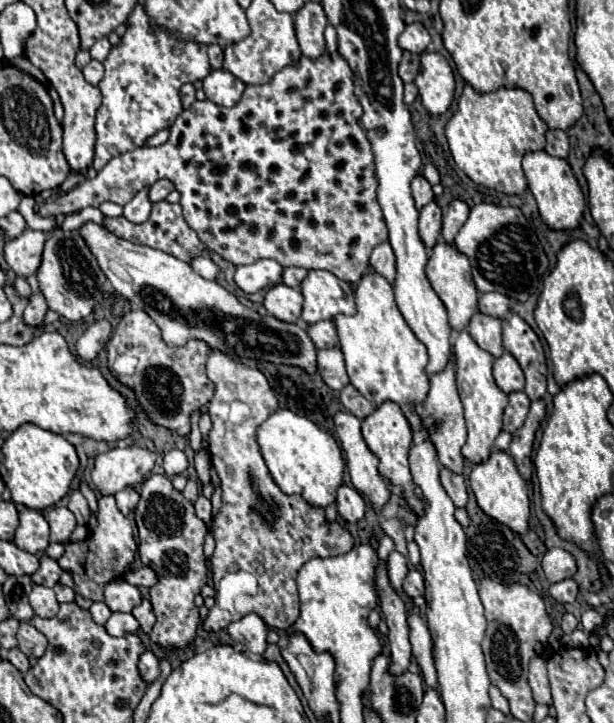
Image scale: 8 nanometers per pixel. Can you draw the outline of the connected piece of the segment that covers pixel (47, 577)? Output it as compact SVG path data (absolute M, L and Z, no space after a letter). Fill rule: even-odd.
M46 555L40 557L40 569L32 575L32 581L36 585L44 585L44 587L54 587L60 579L62 569L58 567L58 563Z

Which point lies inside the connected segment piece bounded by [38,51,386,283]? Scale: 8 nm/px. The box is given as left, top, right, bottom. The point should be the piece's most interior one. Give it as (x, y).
(287, 173)

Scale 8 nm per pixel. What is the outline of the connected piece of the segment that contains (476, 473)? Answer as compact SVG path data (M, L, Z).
M494 449L486 461L480 461L472 467L470 473L470 487L476 495L480 509L490 515L492 519L508 525L516 533L526 533L528 529L528 515L530 515L530 499L524 479L520 477L514 459L506 451Z

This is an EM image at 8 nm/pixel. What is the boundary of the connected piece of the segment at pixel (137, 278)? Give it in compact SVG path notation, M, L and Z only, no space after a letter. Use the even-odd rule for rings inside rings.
M86 223L80 233L86 239L90 251L96 255L114 291L126 297L134 307L144 309L158 323L168 345L184 345L188 339L202 339L212 349L234 359L248 357L296 365L308 373L316 371L316 347L304 327L278 321L272 315L258 315L256 311L244 307L222 285L200 277L188 263L168 253L120 239L94 223Z

